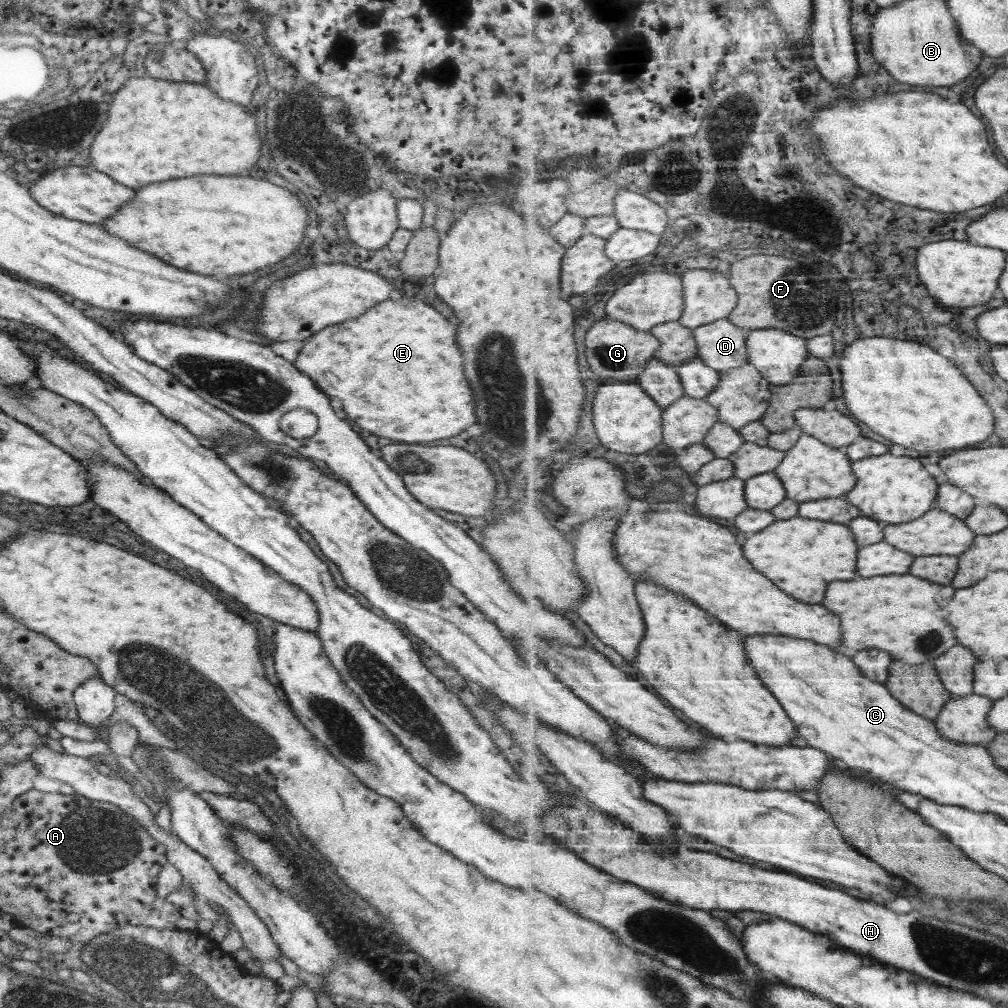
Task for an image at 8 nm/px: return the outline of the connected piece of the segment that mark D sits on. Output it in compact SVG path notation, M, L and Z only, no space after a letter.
M729 318L694 329L699 358L722 372L746 366L751 359L747 340L752 331L740 328Z

